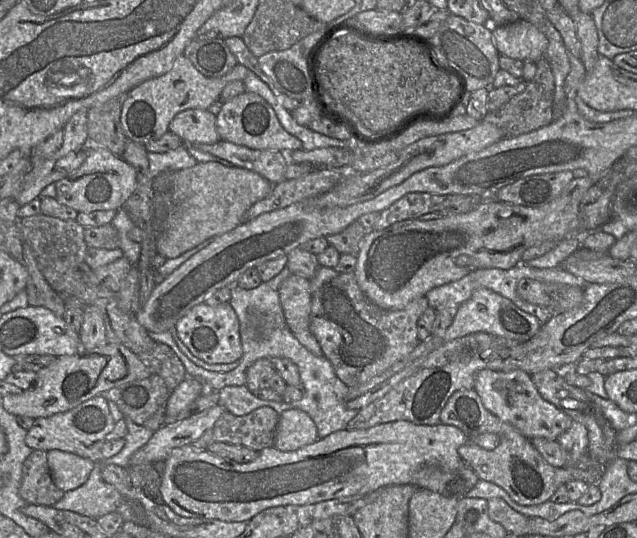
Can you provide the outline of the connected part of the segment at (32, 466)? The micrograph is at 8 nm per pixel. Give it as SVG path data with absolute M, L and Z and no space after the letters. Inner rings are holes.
M33 450L23 464L20 496L27 504L54 507L64 493L51 478L47 452Z

